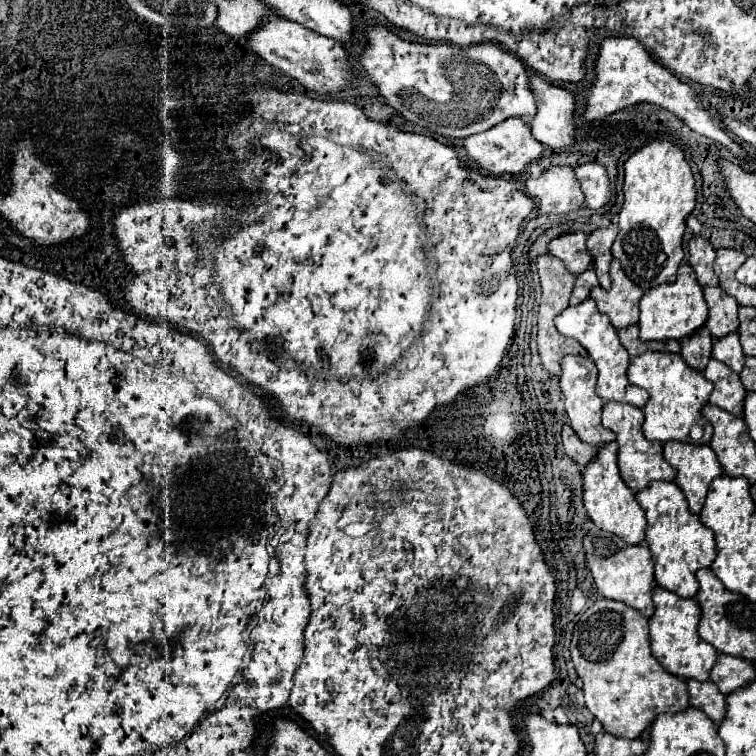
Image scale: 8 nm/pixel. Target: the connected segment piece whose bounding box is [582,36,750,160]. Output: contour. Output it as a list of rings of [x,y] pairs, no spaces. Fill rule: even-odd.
[[[626,36],[606,38],[600,44],[600,56],[598,56],[596,72],[598,72],[598,76],[596,76],[594,86],[590,88],[588,106],[586,106],[586,112],[582,116],[584,120],[602,120],[602,118],[606,118],[618,110],[624,110],[624,108],[636,106],[636,104],[656,104],[656,106],[666,108],[672,114],[676,114],[694,132],[698,132],[706,138],[712,138],[712,140],[720,142],[722,146],[726,146],[728,150],[732,150],[734,156],[738,156],[742,160],[750,160],[748,152],[722,130],[720,122],[714,120],[714,116],[710,112],[706,112],[702,100],[690,88],[690,84],[678,80],[668,68],[658,64],[636,38],[626,38]]]

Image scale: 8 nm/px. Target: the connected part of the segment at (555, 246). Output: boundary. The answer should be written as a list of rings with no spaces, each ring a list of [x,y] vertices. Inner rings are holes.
[[[574,232],[574,234],[564,234],[558,236],[550,242],[550,254],[560,258],[566,268],[572,274],[582,274],[584,270],[588,270],[592,256],[586,250],[586,234],[584,232]]]

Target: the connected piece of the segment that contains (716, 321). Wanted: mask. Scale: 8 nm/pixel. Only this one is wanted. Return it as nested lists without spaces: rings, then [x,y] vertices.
[[[704,288],[704,296],[710,308],[710,318],[706,322],[706,328],[714,338],[724,338],[730,332],[738,330],[738,302],[722,292],[722,288]]]

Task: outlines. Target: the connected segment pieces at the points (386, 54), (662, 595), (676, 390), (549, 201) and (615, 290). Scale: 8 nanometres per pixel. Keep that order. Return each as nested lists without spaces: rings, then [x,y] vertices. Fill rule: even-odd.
[[[382,24],[368,26],[366,38],[368,38],[368,46],[364,54],[358,58],[360,68],[376,84],[386,104],[390,104],[406,120],[412,120],[414,124],[430,132],[436,132],[452,140],[464,140],[512,116],[532,118],[536,114],[536,100],[530,90],[528,66],[524,66],[522,58],[498,48],[496,44],[476,44],[468,48],[446,46],[446,44],[436,44],[436,46],[416,44],[416,42],[402,40]]]
[[[658,586],[654,590],[654,606],[656,612],[650,618],[650,644],[652,644],[652,652],[656,656],[656,660],[660,664],[664,664],[664,668],[684,680],[698,680],[698,682],[706,682],[710,680],[710,670],[716,664],[716,656],[718,650],[710,644],[706,644],[700,636],[698,636],[698,622],[702,616],[702,610],[698,606],[696,598],[680,598],[678,594]]]
[[[644,352],[642,356],[636,356],[630,362],[628,368],[628,380],[640,388],[644,388],[650,394],[648,404],[644,406],[644,436],[648,440],[658,442],[690,442],[690,428],[694,424],[704,428],[704,436],[700,444],[708,444],[712,438],[712,424],[702,416],[702,408],[708,404],[710,392],[714,390],[714,384],[704,378],[702,372],[690,368],[680,354],[660,354],[660,352]],[[662,360],[666,360],[666,366],[662,366]]]
[[[548,168],[540,178],[528,178],[524,184],[542,214],[566,214],[584,206],[584,194],[572,168]]]
[[[612,260],[610,278],[612,288],[610,290],[594,288],[590,292],[590,298],[596,302],[602,314],[608,314],[612,326],[622,330],[638,322],[638,302],[644,292],[624,274],[618,260]]]

